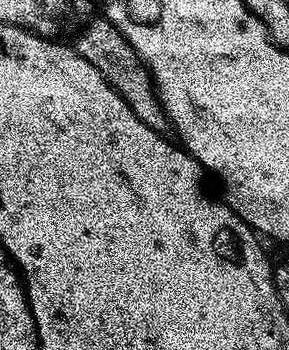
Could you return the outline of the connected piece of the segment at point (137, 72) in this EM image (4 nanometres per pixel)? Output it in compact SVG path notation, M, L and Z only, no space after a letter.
M103 16L90 19L81 28L80 35L77 36L76 42L74 41L74 48L80 53L82 60L90 60L90 64L94 64L94 68L98 68L98 72L102 72L102 76L116 89L118 96L122 96L122 100L126 100L126 104L130 104L134 116L138 116L138 120L142 120L142 124L161 132L169 129L170 123L156 96L152 75L140 61L134 48L130 48L130 44L122 36L122 32L118 32L118 28L114 28L112 22Z

